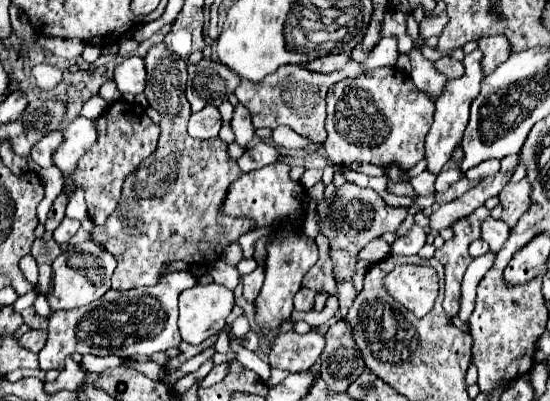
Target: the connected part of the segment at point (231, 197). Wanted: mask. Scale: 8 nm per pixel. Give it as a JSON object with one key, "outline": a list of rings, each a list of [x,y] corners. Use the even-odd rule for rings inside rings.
{"outline":[[[282,161],[266,165],[258,171],[242,175],[228,191],[224,201],[224,213],[232,217],[252,217],[256,219],[256,227],[264,227],[270,223],[280,223],[286,219],[296,219],[302,215],[302,203],[304,203],[304,187],[290,179],[290,167]]]}

